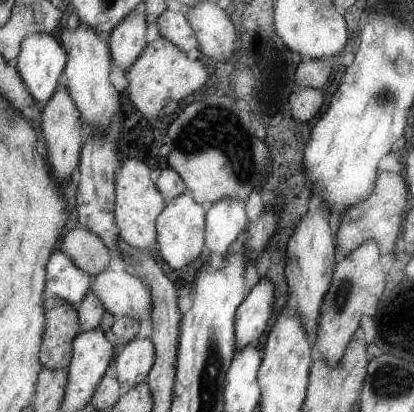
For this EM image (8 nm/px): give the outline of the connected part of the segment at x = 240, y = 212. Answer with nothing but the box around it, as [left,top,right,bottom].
[207,198,248,257]

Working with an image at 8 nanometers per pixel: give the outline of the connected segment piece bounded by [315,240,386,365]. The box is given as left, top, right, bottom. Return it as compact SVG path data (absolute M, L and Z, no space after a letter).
M368 240L360 244L356 251L350 252L344 260L339 262L335 268L335 278L331 280L327 298L324 299L323 319L320 320L319 331L316 332L315 352L317 356L322 356L332 365L340 362L346 354L347 347L350 346L350 338L354 338L354 334L360 330L358 328L360 318L364 314L366 316L376 314L384 286L386 286L386 278L384 278L382 264L380 264L378 241Z

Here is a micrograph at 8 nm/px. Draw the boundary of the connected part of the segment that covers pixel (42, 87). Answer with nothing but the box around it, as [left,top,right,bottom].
[17,31,68,102]

